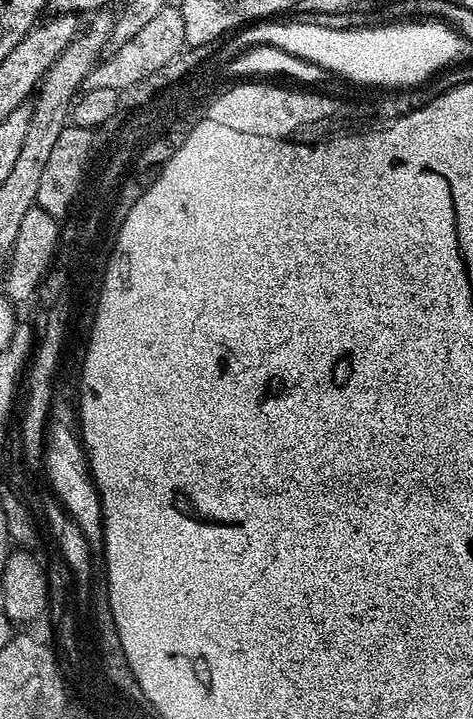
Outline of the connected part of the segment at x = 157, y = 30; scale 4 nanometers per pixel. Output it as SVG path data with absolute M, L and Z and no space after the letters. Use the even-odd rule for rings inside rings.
M179 7L163 8L139 34L134 34L134 38L126 42L126 46L111 53L92 69L92 73L84 80L84 88L115 88L117 90L131 88L135 83L142 82L148 75L154 74L160 67L174 59L184 47L184 27Z

